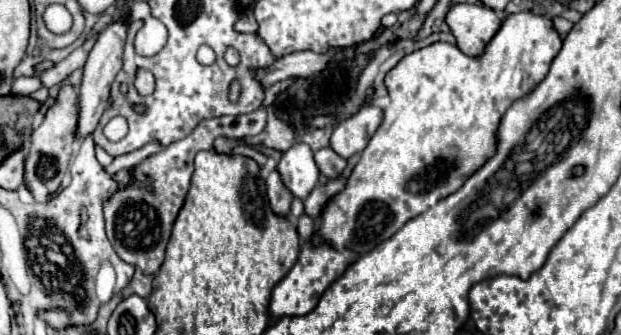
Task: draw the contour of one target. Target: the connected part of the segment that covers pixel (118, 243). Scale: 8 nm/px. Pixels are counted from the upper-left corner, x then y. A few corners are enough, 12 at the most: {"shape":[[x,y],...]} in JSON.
{"shape":[[266,110],[202,120],[104,200],[116,254],[156,276],[216,136],[246,138]]}

